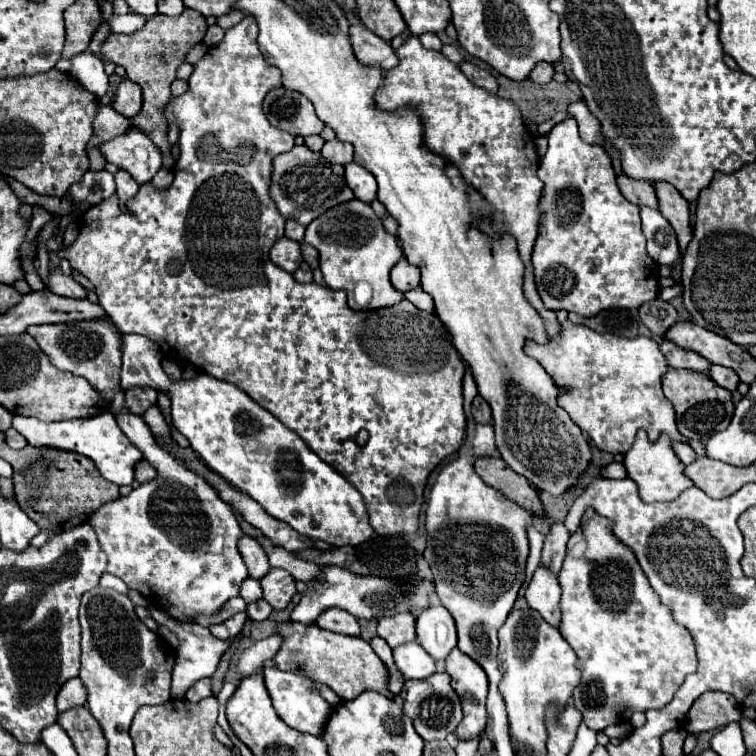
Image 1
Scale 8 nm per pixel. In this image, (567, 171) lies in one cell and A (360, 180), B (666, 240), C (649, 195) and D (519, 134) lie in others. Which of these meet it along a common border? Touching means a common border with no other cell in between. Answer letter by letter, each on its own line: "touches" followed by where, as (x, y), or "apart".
A: apart
B: touches (645, 239)
C: touches (624, 196)
D: touches (535, 241)

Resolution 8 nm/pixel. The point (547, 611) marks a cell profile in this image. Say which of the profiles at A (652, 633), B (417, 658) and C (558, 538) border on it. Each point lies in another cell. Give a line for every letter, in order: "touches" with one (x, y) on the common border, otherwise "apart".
A: touches (559, 601)
B: apart
C: touches (548, 570)

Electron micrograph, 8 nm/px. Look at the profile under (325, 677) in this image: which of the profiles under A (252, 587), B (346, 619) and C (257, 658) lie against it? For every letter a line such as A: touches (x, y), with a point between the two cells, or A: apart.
A: apart
B: touches (335, 632)
C: touches (279, 646)

